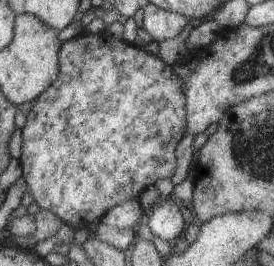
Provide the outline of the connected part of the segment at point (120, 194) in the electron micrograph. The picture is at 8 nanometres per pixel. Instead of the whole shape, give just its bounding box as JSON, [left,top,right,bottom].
[18,31,185,230]

